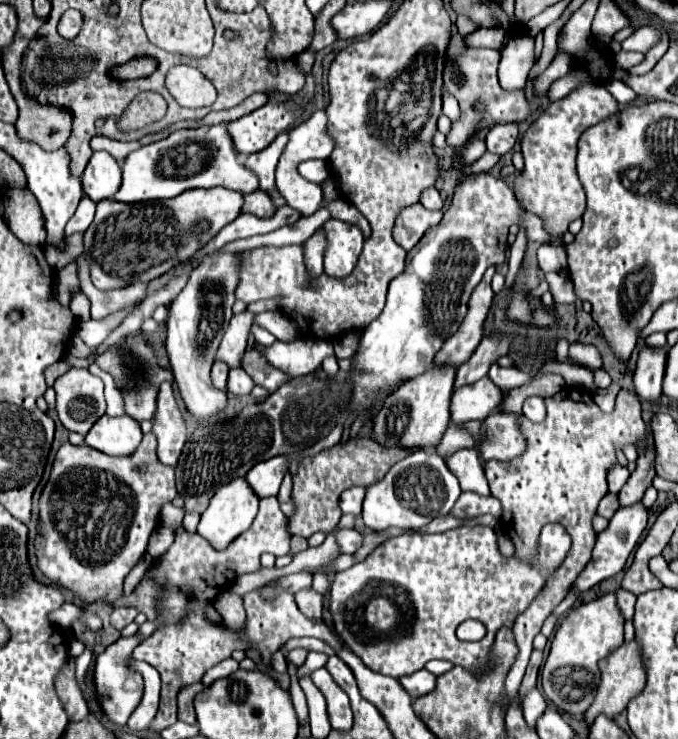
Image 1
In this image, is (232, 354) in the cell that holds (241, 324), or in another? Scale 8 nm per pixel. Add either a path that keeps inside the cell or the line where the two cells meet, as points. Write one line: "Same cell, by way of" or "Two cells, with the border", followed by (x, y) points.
Same cell, by way of (240, 340)

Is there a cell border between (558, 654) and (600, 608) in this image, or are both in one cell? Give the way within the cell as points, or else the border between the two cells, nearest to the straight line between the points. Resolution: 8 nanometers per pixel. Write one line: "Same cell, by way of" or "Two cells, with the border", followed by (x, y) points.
Same cell, by way of (584, 633)

